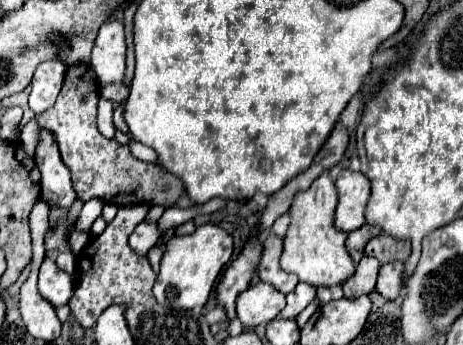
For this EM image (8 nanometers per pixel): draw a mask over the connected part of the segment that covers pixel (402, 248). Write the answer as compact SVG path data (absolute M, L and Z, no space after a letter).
M381 232L381 234L377 234L377 238L371 238L371 242L365 246L365 254L377 258L381 264L387 264L393 260L405 262L411 254L411 242L393 238L393 236Z

